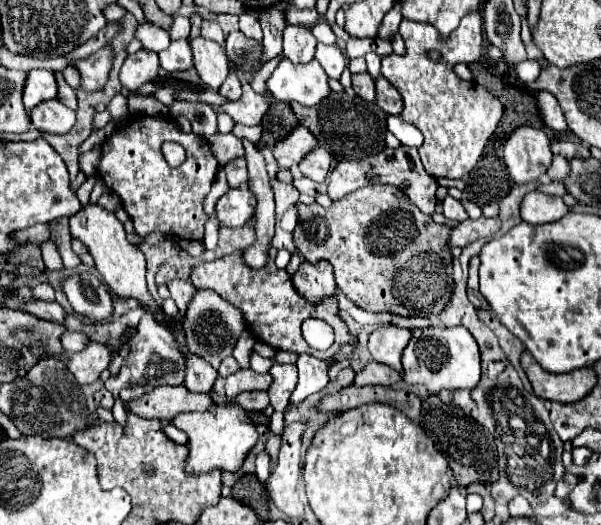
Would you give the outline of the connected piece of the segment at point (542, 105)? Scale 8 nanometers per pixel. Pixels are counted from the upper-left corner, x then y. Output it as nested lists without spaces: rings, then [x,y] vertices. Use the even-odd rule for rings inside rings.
[[[539,91],[536,96],[537,105],[543,121],[556,131],[566,131],[566,119],[557,99],[548,91]]]

